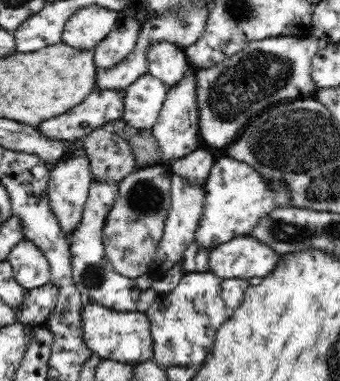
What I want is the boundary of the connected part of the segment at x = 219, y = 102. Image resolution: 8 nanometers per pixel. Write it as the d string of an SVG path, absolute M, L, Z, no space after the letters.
M311 34L305 37L276 36L249 42L219 64L197 69L194 75L199 136L204 147L227 147L237 141L257 116L286 102L313 95L318 88L313 84L312 58L318 48L319 39Z

